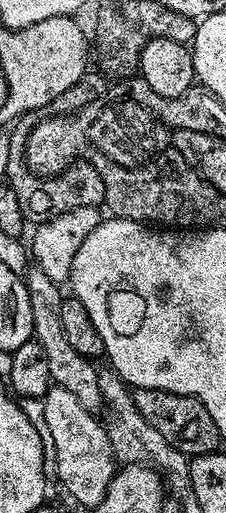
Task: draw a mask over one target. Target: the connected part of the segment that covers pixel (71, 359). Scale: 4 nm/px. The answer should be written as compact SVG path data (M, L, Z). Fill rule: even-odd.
M32 266L23 274L23 282L26 290L29 292L30 309L33 315L33 332L32 335L36 343L42 346L42 354L46 354L46 366L51 383L58 388L70 390L82 406L96 410L101 407L100 387L98 378L100 373L97 365L89 357L80 356L74 346L70 346L70 341L66 338L66 330L62 330L60 315L62 314L62 302L65 297L60 293L61 285L50 282L42 270Z

